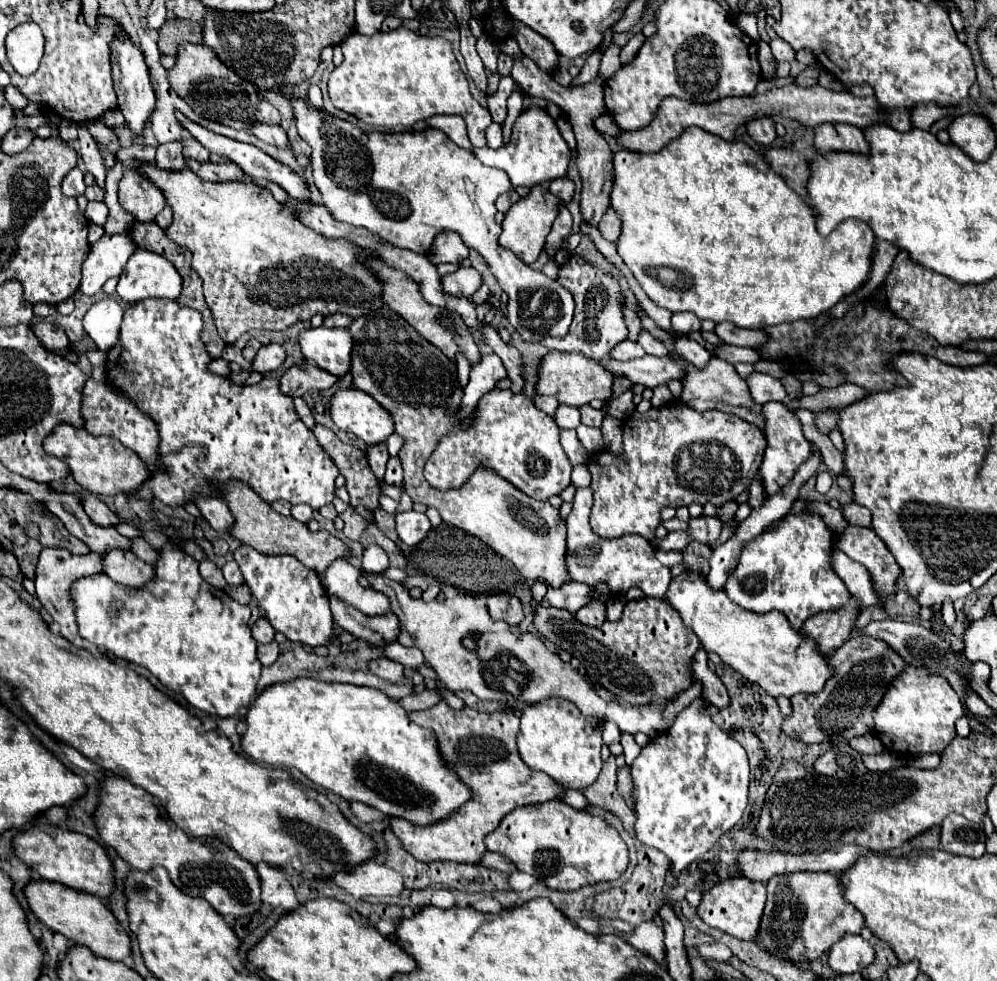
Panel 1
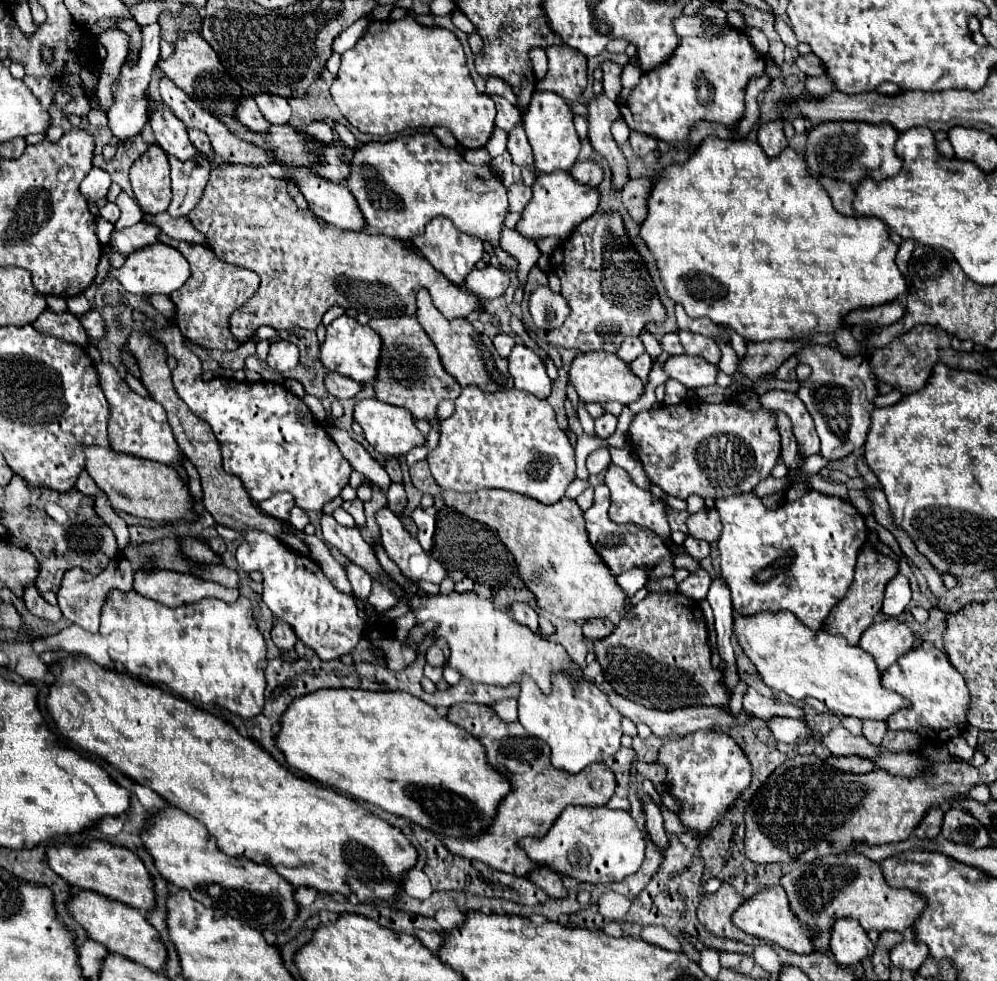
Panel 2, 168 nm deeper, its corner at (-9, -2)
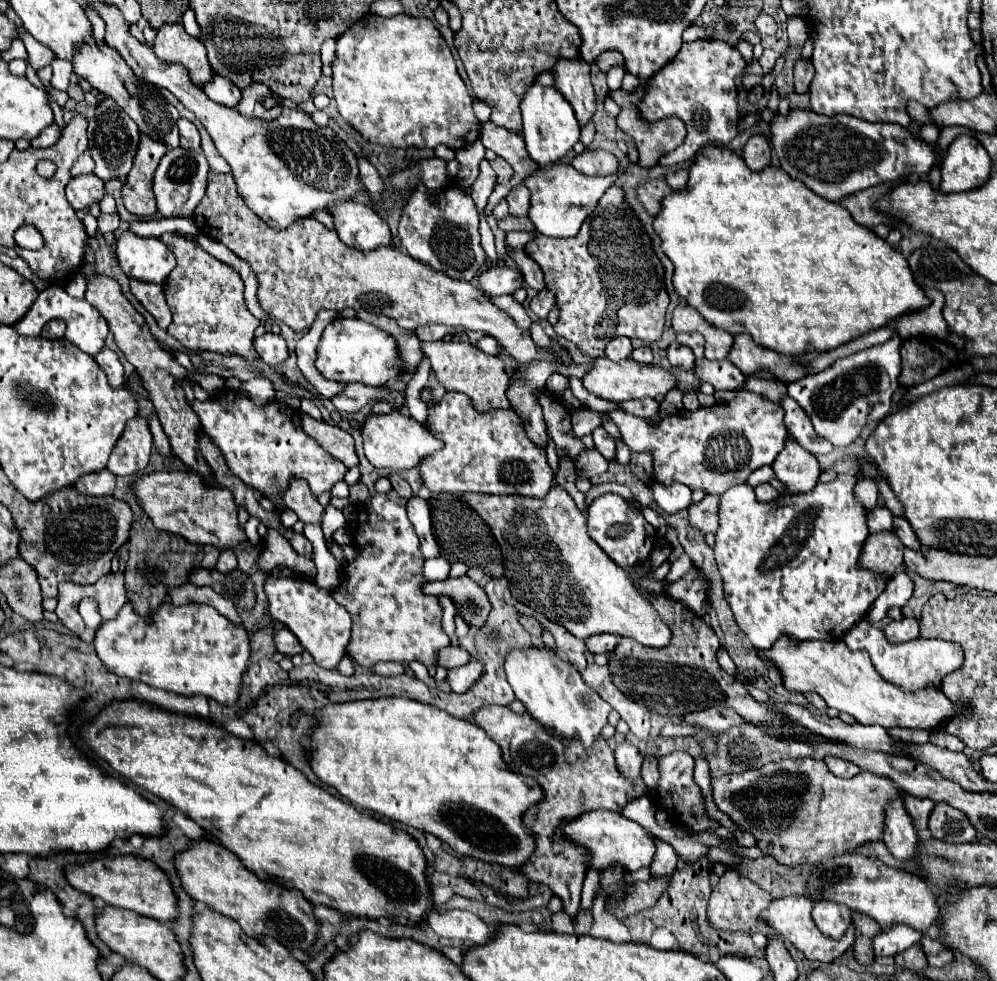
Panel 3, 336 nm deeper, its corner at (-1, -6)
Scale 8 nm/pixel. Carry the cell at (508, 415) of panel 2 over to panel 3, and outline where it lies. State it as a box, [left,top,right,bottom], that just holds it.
[419,392,553,498]

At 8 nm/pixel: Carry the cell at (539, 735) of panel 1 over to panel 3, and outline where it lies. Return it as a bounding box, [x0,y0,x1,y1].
[505,646,611,748]

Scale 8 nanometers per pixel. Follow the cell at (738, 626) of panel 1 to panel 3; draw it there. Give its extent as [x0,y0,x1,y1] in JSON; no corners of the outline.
[759,638,969,732]

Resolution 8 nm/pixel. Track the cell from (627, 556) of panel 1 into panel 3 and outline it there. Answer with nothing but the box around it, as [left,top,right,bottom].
[587,494,655,568]

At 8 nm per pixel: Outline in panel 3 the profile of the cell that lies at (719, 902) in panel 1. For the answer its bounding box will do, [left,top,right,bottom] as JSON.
[763,896,855,962]

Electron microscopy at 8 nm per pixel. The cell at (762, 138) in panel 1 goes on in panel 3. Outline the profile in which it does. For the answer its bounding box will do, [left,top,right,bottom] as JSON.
[741,134,771,172]

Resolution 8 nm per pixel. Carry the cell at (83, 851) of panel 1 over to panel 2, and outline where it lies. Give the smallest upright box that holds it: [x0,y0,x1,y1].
[45,840,153,912]

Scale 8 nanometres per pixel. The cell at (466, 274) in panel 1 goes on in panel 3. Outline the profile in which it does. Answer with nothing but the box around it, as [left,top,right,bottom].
[479,266,523,296]

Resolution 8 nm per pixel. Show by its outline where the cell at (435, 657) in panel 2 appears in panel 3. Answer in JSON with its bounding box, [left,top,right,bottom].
[439,646,471,668]

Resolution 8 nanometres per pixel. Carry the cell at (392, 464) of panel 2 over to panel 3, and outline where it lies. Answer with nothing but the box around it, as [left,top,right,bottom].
[389,472,415,500]

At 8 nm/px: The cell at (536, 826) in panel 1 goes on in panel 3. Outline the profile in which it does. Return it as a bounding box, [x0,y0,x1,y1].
[565,810,655,872]

